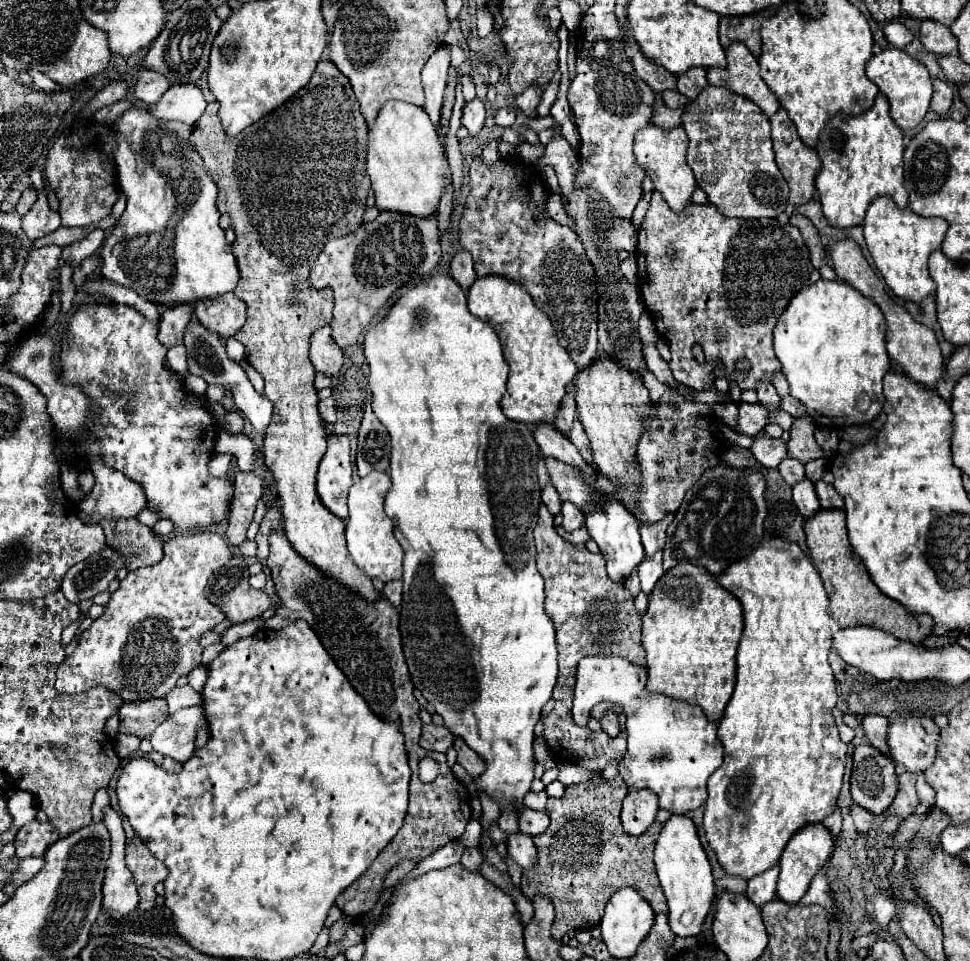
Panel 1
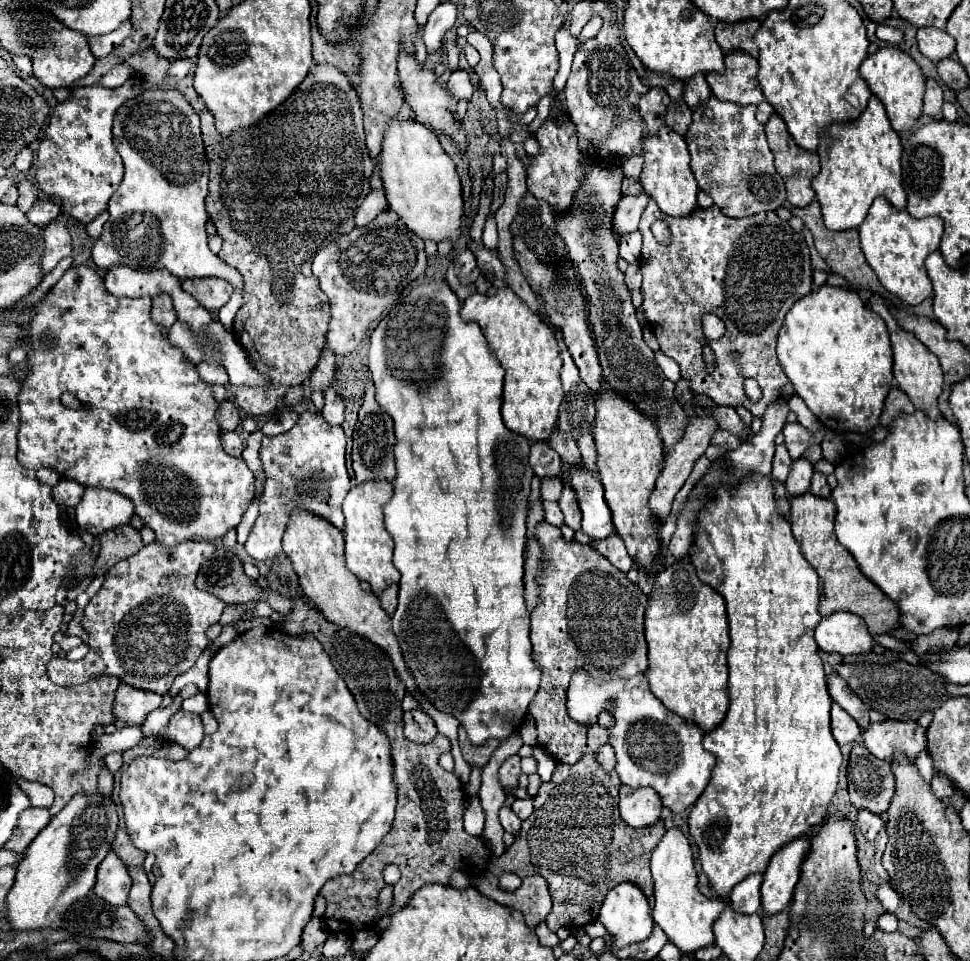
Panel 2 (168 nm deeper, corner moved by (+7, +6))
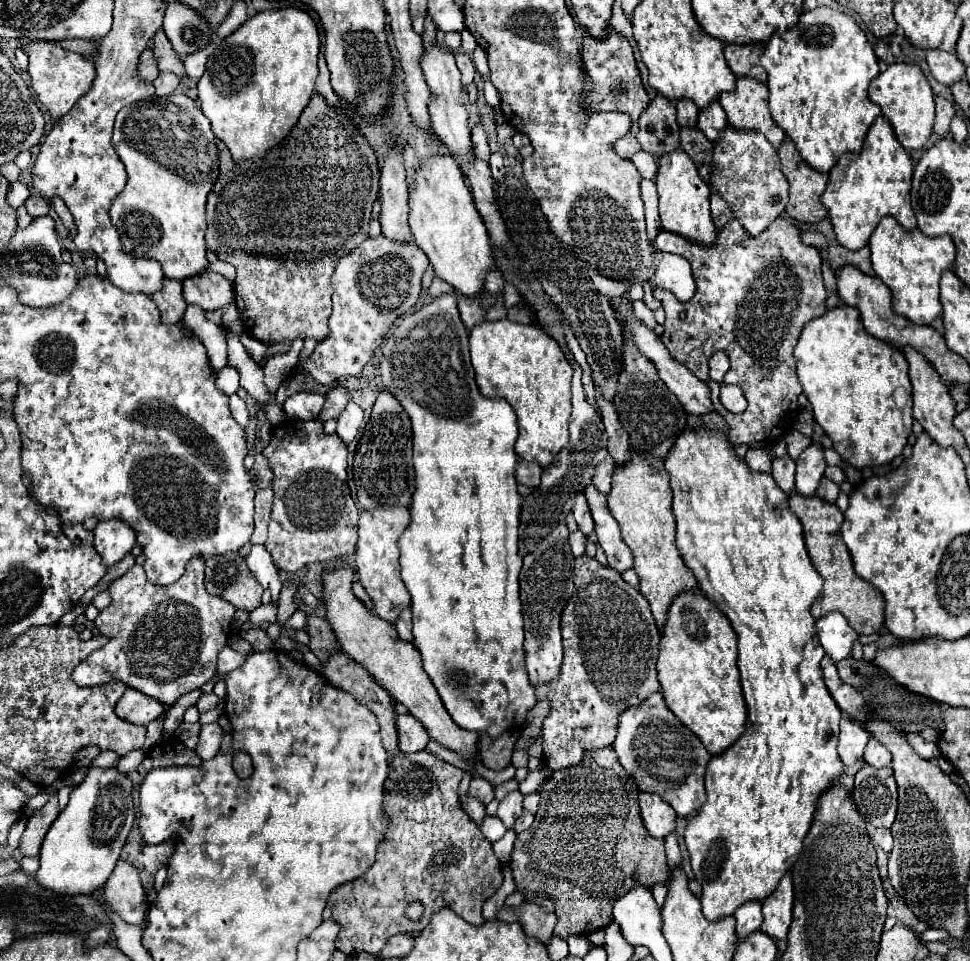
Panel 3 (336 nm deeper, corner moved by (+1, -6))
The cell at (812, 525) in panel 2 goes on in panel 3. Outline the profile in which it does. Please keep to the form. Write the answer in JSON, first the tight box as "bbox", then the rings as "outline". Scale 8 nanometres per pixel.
{"bbox":[788,494,884,634],"outline":[[[794,494],[788,498],[790,510],[798,516],[804,528],[804,542],[808,556],[816,568],[816,572],[824,578],[822,596],[812,604],[812,616],[818,620],[830,612],[840,612],[848,618],[850,626],[858,634],[874,634],[884,624],[884,596],[868,582],[864,582],[856,572],[850,558],[850,552],[846,550],[846,544],[840,536],[842,526],[842,512],[836,508],[836,504],[828,504],[820,500],[818,496],[800,496]]]}

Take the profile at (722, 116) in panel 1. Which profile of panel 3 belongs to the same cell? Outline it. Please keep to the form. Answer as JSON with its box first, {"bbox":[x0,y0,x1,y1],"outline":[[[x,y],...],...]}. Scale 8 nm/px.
{"bbox":[708,124,788,236],"outline":[[[730,124],[714,142],[708,184],[712,192],[716,192],[724,202],[730,204],[734,218],[752,236],[768,228],[770,222],[774,222],[788,204],[788,182],[780,170],[780,158],[774,146],[760,132],[746,128],[738,130]]]}

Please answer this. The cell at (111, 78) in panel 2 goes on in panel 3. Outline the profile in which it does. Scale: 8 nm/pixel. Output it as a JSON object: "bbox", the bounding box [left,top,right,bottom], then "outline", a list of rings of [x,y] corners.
{"bbox":[138,50,158,82],"outline":[[[144,50],[140,54],[140,64],[138,64],[138,78],[142,82],[154,82],[156,76],[158,76],[158,68],[154,64],[154,58],[152,58],[152,52],[150,50]]]}

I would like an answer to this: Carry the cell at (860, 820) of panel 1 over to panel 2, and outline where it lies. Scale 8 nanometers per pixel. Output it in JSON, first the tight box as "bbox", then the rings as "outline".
{"bbox":[856,810,884,840],"outline":[[[862,810],[857,816],[856,825],[861,832],[864,832],[864,836],[866,836],[868,840],[874,840],[874,838],[878,836],[878,832],[884,828],[884,820],[882,820],[882,816],[876,816],[876,814],[872,814],[872,812]]]}

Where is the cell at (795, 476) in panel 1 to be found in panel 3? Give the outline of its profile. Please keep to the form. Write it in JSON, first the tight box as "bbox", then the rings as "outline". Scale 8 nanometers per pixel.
{"bbox":[772,456,794,494],"outline":[[[784,456],[784,458],[774,458],[772,464],[772,478],[776,480],[776,484],[790,494],[794,490],[794,460]]]}

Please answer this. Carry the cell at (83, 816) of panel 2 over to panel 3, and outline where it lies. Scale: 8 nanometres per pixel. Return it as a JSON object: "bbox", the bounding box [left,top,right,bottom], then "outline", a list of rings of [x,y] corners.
{"bbox":[36,768,134,896],"outline":[[[90,768],[44,838],[40,868],[36,872],[36,882],[44,890],[52,890],[60,896],[78,896],[92,894],[106,884],[134,822],[130,790],[132,782],[116,768]]]}

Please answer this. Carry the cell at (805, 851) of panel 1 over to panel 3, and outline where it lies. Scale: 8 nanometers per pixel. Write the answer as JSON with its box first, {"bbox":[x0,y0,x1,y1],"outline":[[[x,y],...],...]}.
{"bbox":[760,874,794,942],"outline":[[[786,874],[778,882],[776,890],[762,902],[764,922],[760,930],[778,942],[784,942],[792,922],[792,904],[794,904],[794,886],[792,876]]]}

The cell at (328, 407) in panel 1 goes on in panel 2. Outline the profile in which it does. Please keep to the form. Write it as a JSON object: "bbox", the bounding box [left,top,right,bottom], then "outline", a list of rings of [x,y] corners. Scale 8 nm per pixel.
{"bbox":[322,388,344,424],"outline":[[[328,388],[326,394],[326,404],[324,404],[324,410],[322,410],[322,416],[328,424],[342,424],[344,422],[344,402],[342,398],[336,394],[334,388]]]}

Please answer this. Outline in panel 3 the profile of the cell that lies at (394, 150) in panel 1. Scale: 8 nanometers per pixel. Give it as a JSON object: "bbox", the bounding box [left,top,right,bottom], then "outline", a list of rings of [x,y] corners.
{"bbox":[408,154,494,294],"outline":[[[436,154],[424,160],[418,168],[414,168],[414,184],[408,188],[408,206],[410,206],[410,230],[414,236],[414,242],[422,248],[422,252],[430,258],[430,264],[434,266],[434,272],[444,282],[452,284],[456,292],[462,294],[476,294],[484,288],[484,272],[488,268],[494,268],[494,256],[490,238],[486,232],[486,226],[474,206],[472,194],[468,186],[464,184],[462,170],[458,168],[456,160],[450,154]]]}

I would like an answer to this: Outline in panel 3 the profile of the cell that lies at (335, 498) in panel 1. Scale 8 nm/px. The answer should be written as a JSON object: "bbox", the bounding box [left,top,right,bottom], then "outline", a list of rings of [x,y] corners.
{"bbox":[262,420,358,572],"outline":[[[294,420],[288,426],[274,426],[272,440],[262,452],[274,470],[274,506],[268,526],[266,550],[280,572],[296,572],[306,564],[328,562],[338,556],[352,556],[356,546],[358,508],[348,488],[348,448],[336,434],[324,434],[320,420]]]}

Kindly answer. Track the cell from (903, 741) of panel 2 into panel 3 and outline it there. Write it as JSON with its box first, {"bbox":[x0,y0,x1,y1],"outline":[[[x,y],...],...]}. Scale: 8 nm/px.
{"bbox":[864,736,890,768],"outline":[[[870,736],[868,744],[866,744],[864,762],[870,764],[870,766],[874,766],[874,768],[886,768],[886,766],[890,766],[890,754],[888,754],[888,750],[874,736]]]}

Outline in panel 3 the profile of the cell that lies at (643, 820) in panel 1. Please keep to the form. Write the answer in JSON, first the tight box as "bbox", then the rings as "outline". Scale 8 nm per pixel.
{"bbox":[638,792,676,838],"outline":[[[640,792],[638,802],[640,802],[640,814],[644,820],[644,828],[648,830],[650,836],[664,838],[666,834],[670,834],[676,828],[676,824],[674,824],[676,812],[668,802],[660,800],[660,796]]]}

